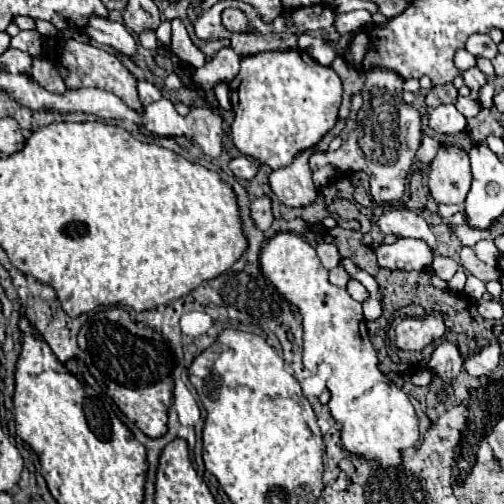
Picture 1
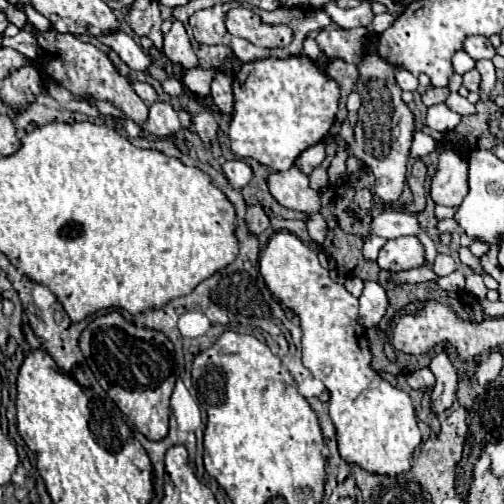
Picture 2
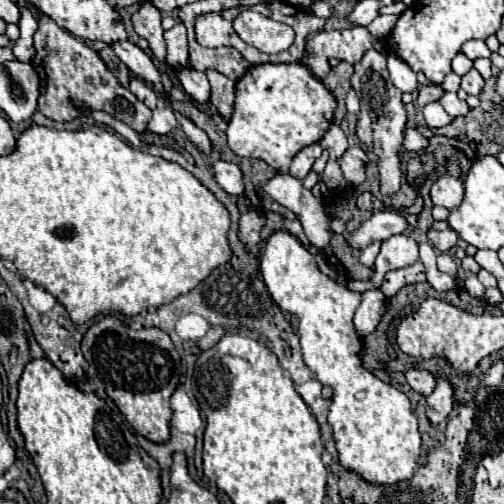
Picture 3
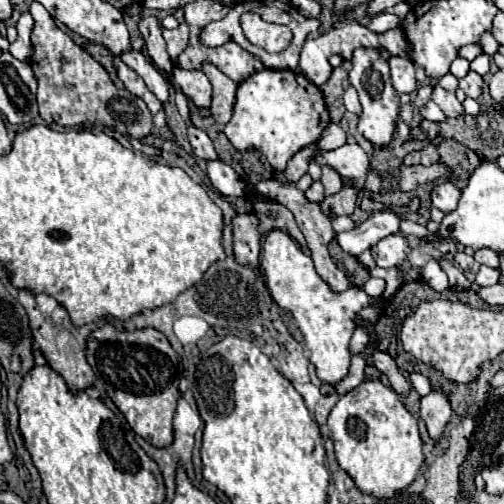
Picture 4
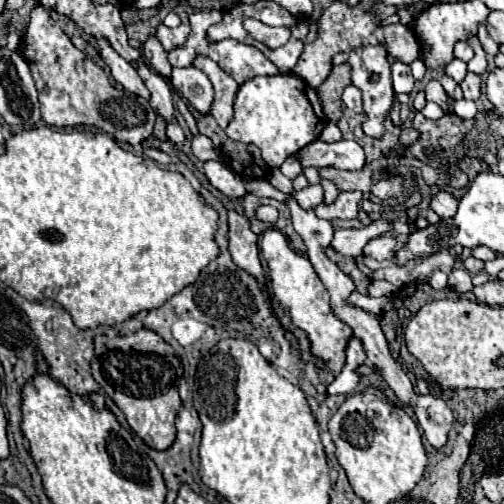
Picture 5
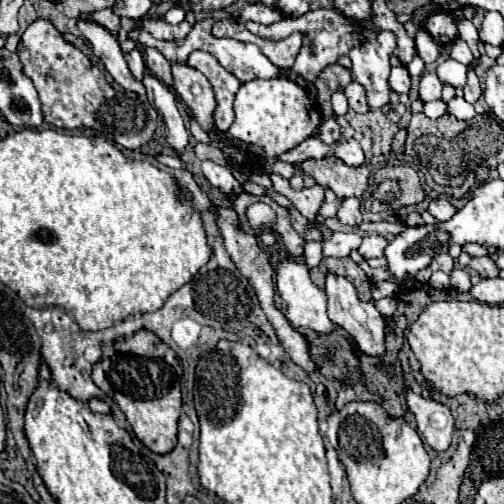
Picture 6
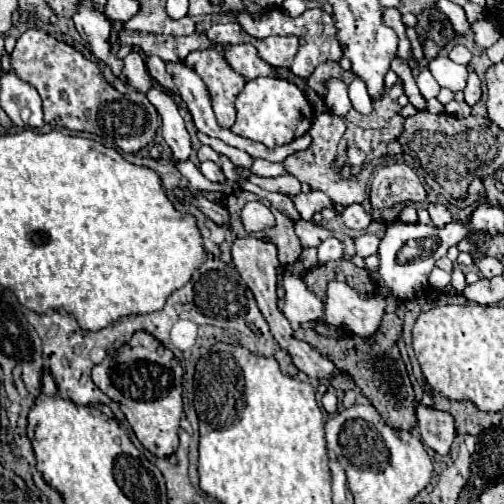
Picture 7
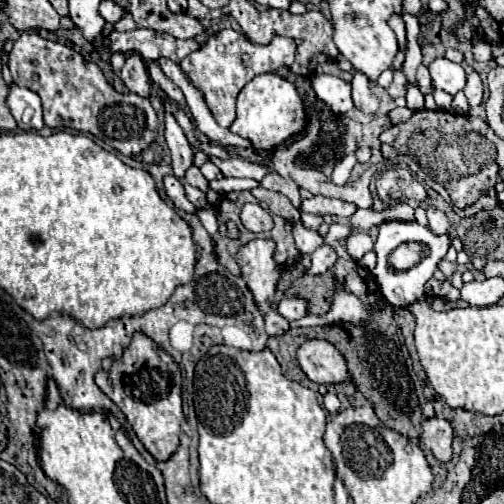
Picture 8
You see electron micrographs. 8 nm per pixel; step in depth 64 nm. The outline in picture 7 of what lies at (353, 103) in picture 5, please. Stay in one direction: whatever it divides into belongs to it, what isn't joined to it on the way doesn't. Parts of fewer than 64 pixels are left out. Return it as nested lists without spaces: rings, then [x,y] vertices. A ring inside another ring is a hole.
[[[354,78],[352,84],[348,86],[348,92],[350,92],[350,100],[352,100],[352,106],[354,110],[358,110],[360,114],[370,114],[374,108],[372,108],[372,98],[366,90],[366,84],[362,82],[362,78]]]

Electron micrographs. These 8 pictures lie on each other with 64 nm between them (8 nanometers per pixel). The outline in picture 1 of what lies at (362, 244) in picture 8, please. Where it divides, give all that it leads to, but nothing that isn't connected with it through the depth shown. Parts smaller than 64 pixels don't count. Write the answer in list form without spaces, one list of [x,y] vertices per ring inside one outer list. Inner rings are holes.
[[[398,238],[394,244],[384,244],[376,250],[378,264],[392,270],[428,270],[432,264],[432,250],[424,240]]]

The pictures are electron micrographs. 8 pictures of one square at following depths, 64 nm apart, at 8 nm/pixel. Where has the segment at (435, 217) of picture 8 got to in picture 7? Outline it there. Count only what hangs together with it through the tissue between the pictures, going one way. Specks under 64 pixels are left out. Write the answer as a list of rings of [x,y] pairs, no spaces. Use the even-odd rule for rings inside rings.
[[[430,204],[430,206],[428,206],[428,212],[430,212],[432,226],[446,226],[446,224],[452,220],[448,208],[442,206],[442,204]]]

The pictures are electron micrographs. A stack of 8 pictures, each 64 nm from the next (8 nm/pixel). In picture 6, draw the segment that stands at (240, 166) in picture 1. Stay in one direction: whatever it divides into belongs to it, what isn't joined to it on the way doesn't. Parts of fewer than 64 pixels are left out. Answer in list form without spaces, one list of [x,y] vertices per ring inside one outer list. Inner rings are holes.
[[[206,160],[202,162],[202,172],[206,176],[206,180],[220,188],[224,194],[236,194],[236,192],[242,192],[242,186],[236,182],[236,178],[230,174],[230,170],[226,170],[226,166],[220,166],[212,160]]]

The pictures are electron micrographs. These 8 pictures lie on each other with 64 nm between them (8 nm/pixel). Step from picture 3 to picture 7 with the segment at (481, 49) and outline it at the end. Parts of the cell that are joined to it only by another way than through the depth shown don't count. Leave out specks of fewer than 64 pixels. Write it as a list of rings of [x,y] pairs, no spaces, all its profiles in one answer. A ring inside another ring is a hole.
[[[454,46],[448,52],[448,58],[454,60],[454,62],[458,62],[458,64],[468,64],[470,62],[470,52],[464,46]]]

